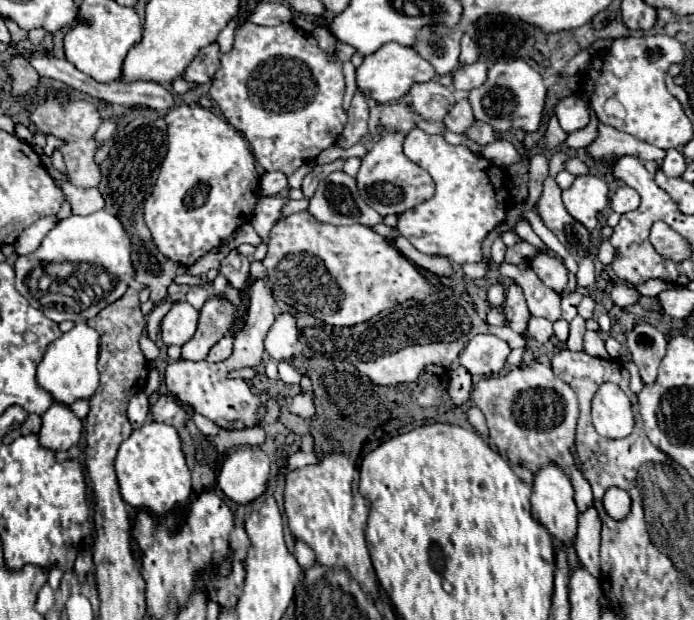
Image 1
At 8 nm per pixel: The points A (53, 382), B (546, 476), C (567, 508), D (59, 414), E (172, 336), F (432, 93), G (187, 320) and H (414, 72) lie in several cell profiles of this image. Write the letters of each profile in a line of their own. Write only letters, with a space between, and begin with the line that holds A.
A
B C
D
E G
F
H

